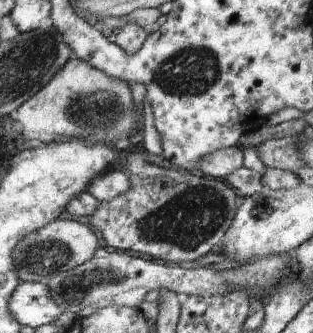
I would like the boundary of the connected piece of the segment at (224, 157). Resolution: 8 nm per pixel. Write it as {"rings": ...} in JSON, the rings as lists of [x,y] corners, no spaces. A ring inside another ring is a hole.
{"rings":[[[227,147],[214,153],[209,153],[199,163],[199,172],[212,178],[226,179],[233,171],[243,166],[243,149]]]}

